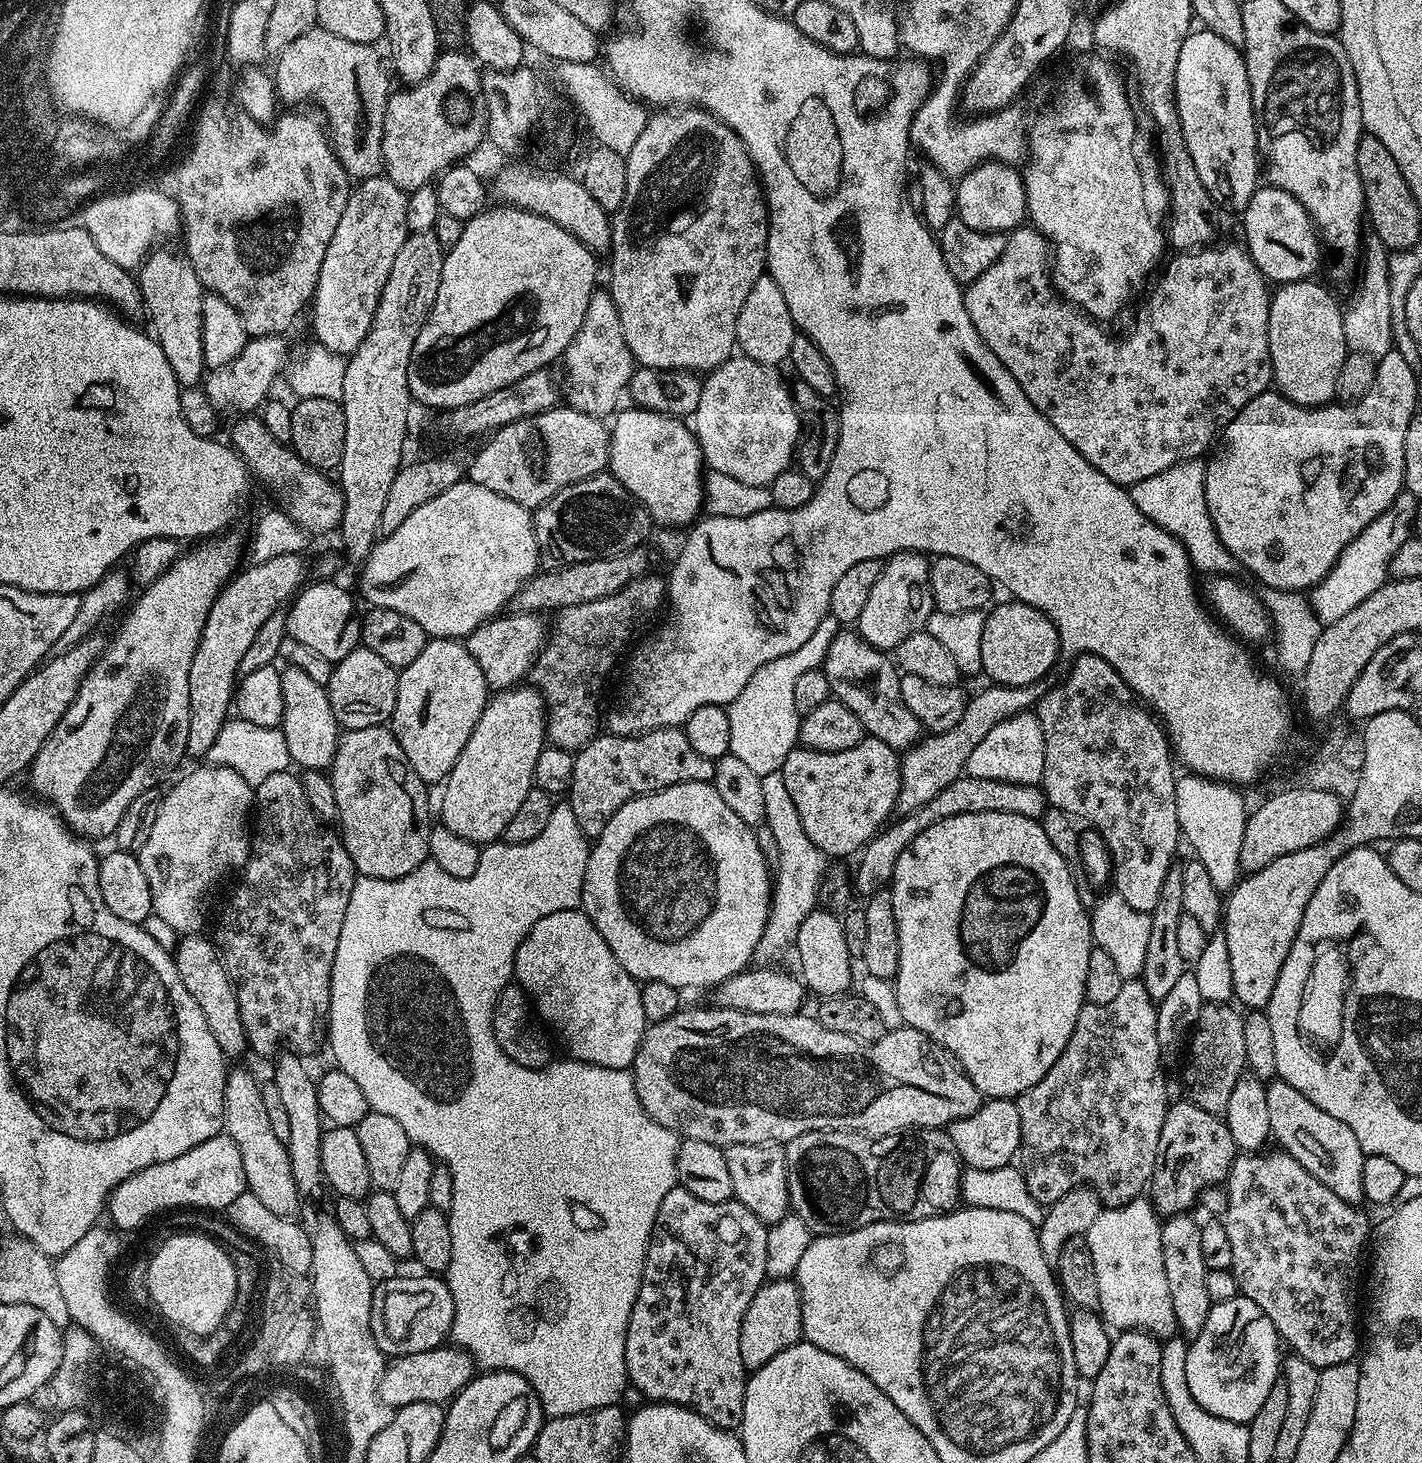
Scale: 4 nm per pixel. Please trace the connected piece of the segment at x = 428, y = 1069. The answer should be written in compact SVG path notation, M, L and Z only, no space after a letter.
M561 802L561 804L557 803L553 807L550 814L550 822L546 822L546 830L542 830L542 834L538 834L538 838L534 838L525 844L493 842L487 845L480 853L478 870L465 880L462 878L450 878L450 874L446 874L446 870L442 870L431 862L418 865L415 870L405 876L397 877L396 880L379 880L374 876L360 876L357 879L354 890L350 894L350 906L346 906L346 914L342 922L342 934L338 938L338 950L334 954L332 997L330 998L330 1006L328 1007L326 1017L326 1040L332 1043L332 1056L336 1059L333 1060L335 1067L341 1068L346 1074L350 1074L358 1082L358 1086L362 1086L362 1092L366 1094L366 1102L371 1111L390 1114L390 1118L398 1118L398 1122L402 1122L402 1130L406 1130L406 1134L413 1145L422 1147L427 1152L432 1153L439 1163L447 1165L449 1172L453 1176L453 1202L452 1207L446 1212L448 1225L450 1226L450 1238L452 1239L450 1266L446 1273L446 1283L450 1294L454 1298L454 1322L452 1323L452 1331L450 1333L451 1339L459 1347L463 1348L481 1369L517 1372L525 1376L530 1382L532 1389L538 1394L540 1404L544 1408L544 1415L548 1418L553 1416L573 1416L585 1410L605 1408L606 1405L616 1404L619 1401L620 1391L623 1390L624 1384L626 1388L626 1385L629 1383L628 1371L626 1370L628 1319L640 1289L640 1279L644 1269L644 1259L648 1253L648 1243L652 1237L652 1227L656 1224L658 1206L662 1202L662 1198L666 1196L670 1189L677 1187L678 1184L678 1173L676 1170L677 1133L649 1118L646 1110L640 1104L636 1087L632 1081L631 1071L622 1068L603 1068L593 1064L583 1064L582 1061L571 1058L563 1058L564 1060L560 1061L557 1059L555 1062L549 1063L547 1067L542 1068L518 1066L518 1062L514 1062L514 1058L510 1058L505 1054L502 1046L494 1038L494 1026L492 1025L494 1006L496 1005L496 999L500 997L500 991L513 979L512 963L516 957L518 946L524 941L524 935L531 930L534 922L546 918L546 914L554 914L558 910L566 910L567 908L579 909L581 907L584 875L588 865L589 851L589 837L585 836L584 831L578 826L578 818L574 818L574 810L571 804Z

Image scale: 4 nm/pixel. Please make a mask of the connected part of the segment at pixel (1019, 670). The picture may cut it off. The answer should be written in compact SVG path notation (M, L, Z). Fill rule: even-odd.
M1015 598L1005 601L1005 604L997 603L984 617L980 667L993 685L1023 688L1036 680L1045 679L1049 675L1047 672L1057 666L1059 635L1045 612Z

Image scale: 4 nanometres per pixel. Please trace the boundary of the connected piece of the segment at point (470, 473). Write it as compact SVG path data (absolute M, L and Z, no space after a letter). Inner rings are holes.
M557 406L554 408L547 408L545 412L539 412L536 416L527 416L524 420L510 422L506 426L496 429L487 437L488 440L480 448L480 453L472 460L472 465L467 465L466 476L469 481L478 486L486 486L486 490L494 490L494 494L498 494L502 498L510 498L514 502L518 502L524 508L535 510L540 505L545 504L548 499L555 494L559 488L566 487L567 484L573 484L576 480L584 480L587 476L595 476L597 472L603 472L608 466L608 437L610 435L609 429L606 427L605 421L599 416L591 416L585 412L580 412L576 408L569 408L567 406Z

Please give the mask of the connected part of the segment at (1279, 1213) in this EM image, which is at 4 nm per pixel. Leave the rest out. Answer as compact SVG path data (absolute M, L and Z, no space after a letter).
M1283 1150L1275 1151L1276 1152L1270 1153L1269 1156L1260 1156L1264 1154L1237 1155L1235 1162L1232 1163L1232 1169L1228 1172L1228 1179L1226 1181L1228 1205L1226 1206L1224 1214L1222 1215L1222 1219L1224 1225L1226 1226L1226 1234L1230 1237L1230 1247L1232 1253L1234 1254L1231 1270L1234 1274L1234 1278L1238 1282L1238 1286L1240 1287L1239 1295L1250 1298L1250 1302L1254 1302L1254 1306L1258 1306L1261 1310L1263 1310L1264 1316L1266 1318L1270 1318L1270 1322L1274 1322L1274 1326L1276 1327L1276 1334L1280 1337L1281 1341L1283 1341L1283 1343L1287 1345L1287 1347L1289 1344L1289 1346L1292 1347L1291 1351L1295 1353L1295 1355L1300 1356L1306 1362L1310 1362L1315 1368L1324 1369L1330 1366L1337 1366L1338 1363L1355 1361L1357 1359L1358 1353L1361 1351L1362 1348L1362 1332L1361 1329L1358 1327L1358 1320L1356 1324L1356 1303L1358 1303L1360 1300L1360 1255L1363 1254L1364 1243L1366 1243L1368 1240L1368 1216L1366 1213L1363 1212L1363 1207L1351 1204L1350 1202L1346 1202L1342 1198L1338 1198L1338 1194L1334 1194L1334 1190L1328 1189L1327 1186L1322 1186L1322 1182L1318 1182L1318 1178L1314 1178L1314 1174L1310 1174L1310 1170L1306 1170L1306 1166L1302 1166L1302 1162L1298 1162L1288 1152Z

